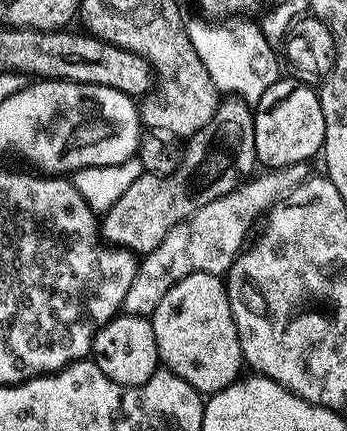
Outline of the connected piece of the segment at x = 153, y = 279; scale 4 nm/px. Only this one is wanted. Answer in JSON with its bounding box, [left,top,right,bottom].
[122,161,312,318]

